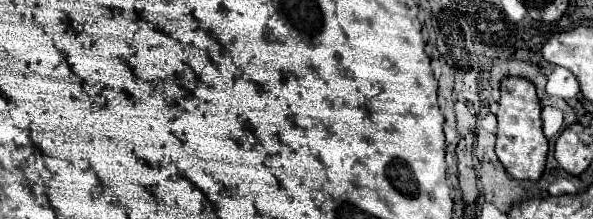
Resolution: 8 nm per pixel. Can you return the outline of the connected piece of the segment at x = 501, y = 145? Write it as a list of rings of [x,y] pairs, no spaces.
[[[507,77],[501,83],[501,101],[497,113],[497,147],[495,153],[511,179],[539,181],[547,161],[547,137],[541,129],[541,105],[535,85],[521,77]]]

